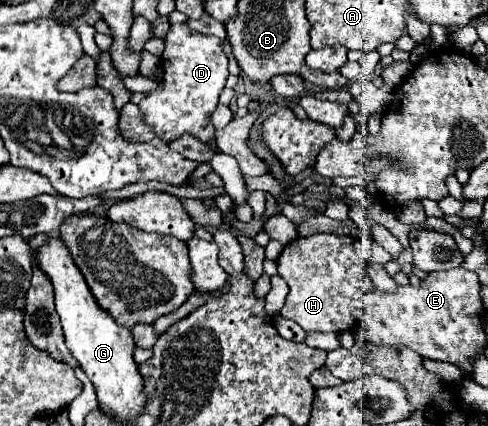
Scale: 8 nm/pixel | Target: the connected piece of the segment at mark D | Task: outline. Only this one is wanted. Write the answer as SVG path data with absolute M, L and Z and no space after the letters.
M170 24L164 38L162 80L160 90L148 92L140 102L144 122L154 126L162 142L172 142L184 134L192 134L202 142L214 138L210 114L218 106L218 96L228 78L228 56L222 50L222 40L190 30L186 24Z

